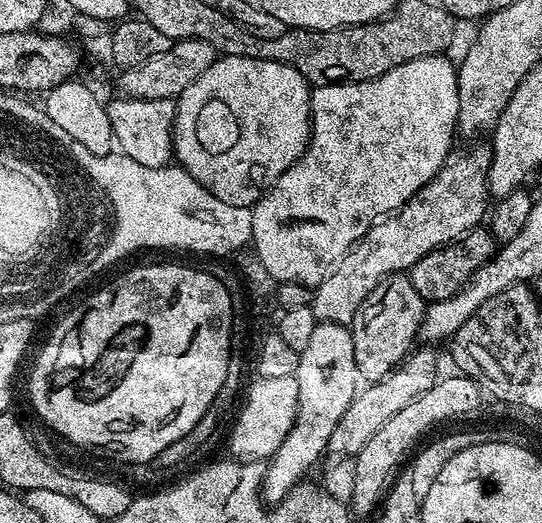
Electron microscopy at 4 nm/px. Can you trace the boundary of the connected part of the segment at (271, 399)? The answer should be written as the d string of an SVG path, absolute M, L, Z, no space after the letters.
M295 376L282 378L253 379L248 388L248 397L244 400L244 409L232 428L232 452L235 459L245 462L264 462L275 456L280 443L288 437L296 424L298 406L298 382Z

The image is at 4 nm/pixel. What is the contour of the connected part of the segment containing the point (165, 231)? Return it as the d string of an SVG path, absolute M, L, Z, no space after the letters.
M123 154L93 157L92 165L99 185L103 185L115 200L117 216L120 216L120 236L112 240L112 248L104 252L104 269L108 270L135 248L189 248L192 252L205 252L208 256L228 256L236 252L252 238L252 208L230 206L218 198L210 189L203 188L198 181L179 166L151 168L134 162L134 158Z

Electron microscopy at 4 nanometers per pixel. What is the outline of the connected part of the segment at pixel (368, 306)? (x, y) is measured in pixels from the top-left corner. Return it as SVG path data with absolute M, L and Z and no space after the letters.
M407 274L383 276L366 294L366 298L357 306L350 325L354 338L354 362L357 373L365 376L368 382L381 381L388 376L401 362L404 347L411 336L417 335L424 317L426 302L414 290Z

